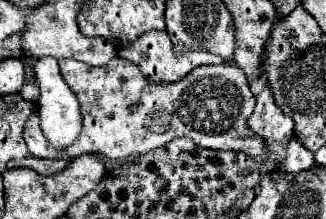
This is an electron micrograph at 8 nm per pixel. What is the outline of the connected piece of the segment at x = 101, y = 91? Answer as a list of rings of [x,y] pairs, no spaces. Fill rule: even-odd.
[[[115,57],[109,61],[109,65],[97,67],[97,69],[89,67],[85,63],[79,63],[75,59],[63,59],[61,77],[65,79],[69,89],[73,89],[73,93],[79,99],[81,113],[83,113],[83,129],[81,129],[79,139],[73,145],[69,145],[69,149],[53,149],[53,145],[49,145],[45,141],[45,135],[41,133],[39,111],[35,111],[33,117],[29,117],[29,121],[25,123],[23,137],[25,137],[29,151],[37,157],[45,157],[45,159],[65,157],[65,159],[73,161],[75,157],[85,155],[85,153],[99,153],[109,159],[125,159],[131,155],[137,157],[137,155],[149,153],[153,149],[159,149],[175,137],[189,137],[195,141],[197,147],[205,147],[205,149],[213,149],[213,151],[243,151],[255,159],[267,157],[267,147],[263,145],[261,137],[249,133],[251,129],[247,127],[247,119],[255,107],[255,97],[249,89],[245,73],[241,73],[241,69],[233,63],[199,65],[197,69],[193,69],[193,73],[189,73],[189,77],[183,77],[181,81],[177,81],[173,85],[149,85],[149,81],[145,81],[143,73],[137,69],[137,65],[133,65],[121,57]]]

